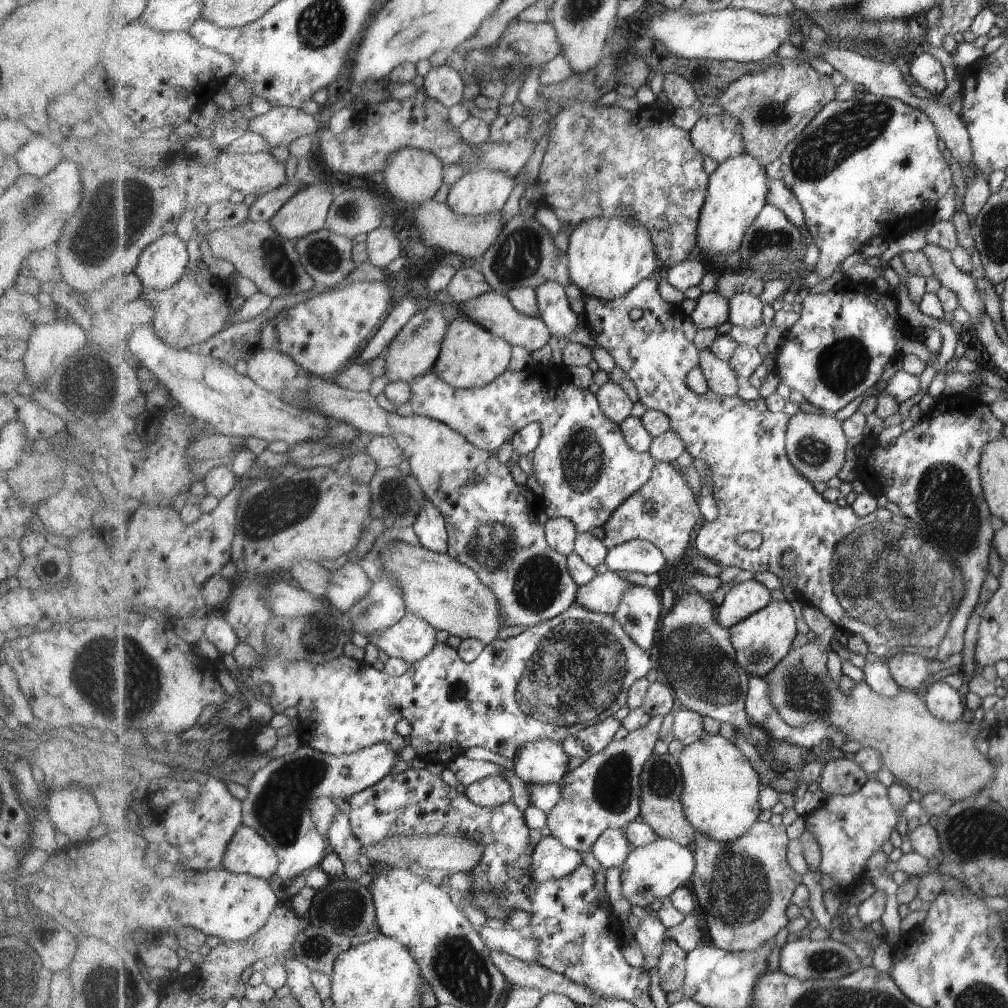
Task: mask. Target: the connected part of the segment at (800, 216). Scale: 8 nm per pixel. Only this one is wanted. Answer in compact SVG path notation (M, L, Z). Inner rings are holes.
M769 179L768 186L768 204L779 207L796 227L806 228L804 208L789 185L783 179Z

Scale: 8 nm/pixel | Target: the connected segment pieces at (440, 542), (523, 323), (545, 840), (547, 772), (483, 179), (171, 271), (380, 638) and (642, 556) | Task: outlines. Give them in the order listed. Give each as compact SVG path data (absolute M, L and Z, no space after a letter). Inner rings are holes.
M424 496L417 522L413 526L419 544L436 553L447 553L450 547L448 526L440 511L432 501Z
M491 290L488 293L477 296L477 298L468 300L467 303L461 306L461 310L460 316L468 316L477 324L485 327L491 334L504 338L513 346L522 346L529 353L543 348L549 342L549 338L552 337L546 322L540 316L528 317L521 314L513 306L509 297L497 292L497 290Z
M550 832L541 836L541 840L535 846L528 874L541 882L559 880L575 872L582 865L581 862L583 860L578 850L567 848Z
M539 739L525 744L514 758L513 772L525 783L551 784L559 783L567 775L567 762L571 757L565 752L562 744L551 739Z
M469 171L450 188L445 204L460 215L488 217L501 213L517 186L513 179L501 171Z
M165 235L144 250L134 273L140 277L145 289L162 291L179 282L191 267L187 243L177 235Z
M413 613L382 633L365 636L389 657L402 658L410 665L429 656L438 643L437 629Z
M633 539L612 548L605 564L611 571L627 570L653 576L665 568L667 559L664 552L651 541Z

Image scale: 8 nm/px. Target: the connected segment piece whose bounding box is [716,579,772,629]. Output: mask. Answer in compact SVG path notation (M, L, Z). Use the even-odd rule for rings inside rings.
M756 579L736 584L718 607L716 619L728 629L771 603L771 590Z

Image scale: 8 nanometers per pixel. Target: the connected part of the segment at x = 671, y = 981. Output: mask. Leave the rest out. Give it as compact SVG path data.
M667 940L658 966L659 981L662 990L677 995L686 979L686 958L688 952L674 940Z

